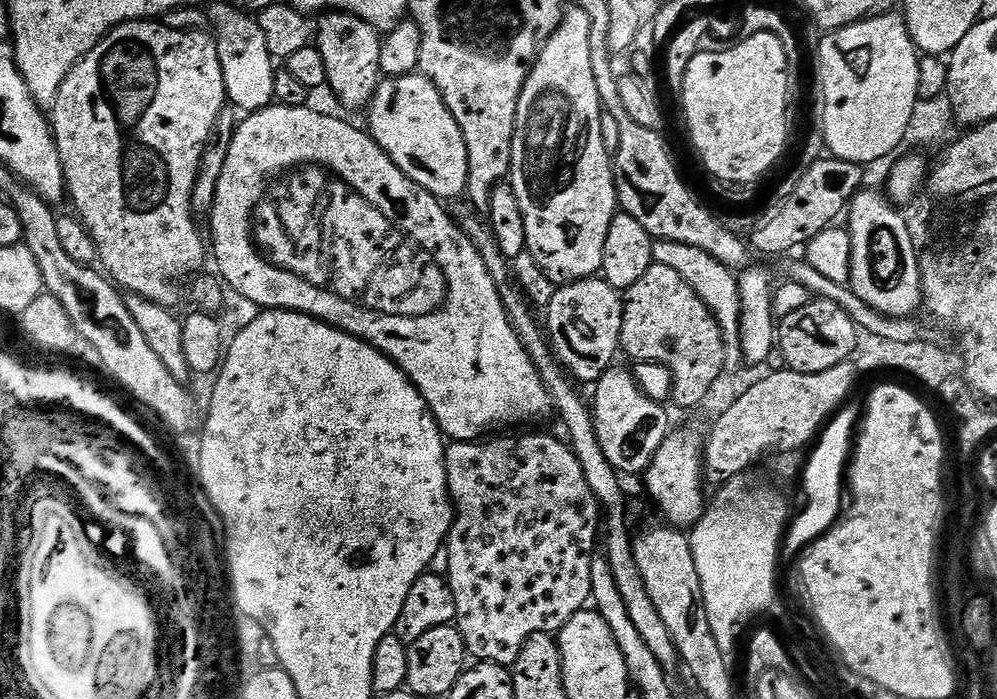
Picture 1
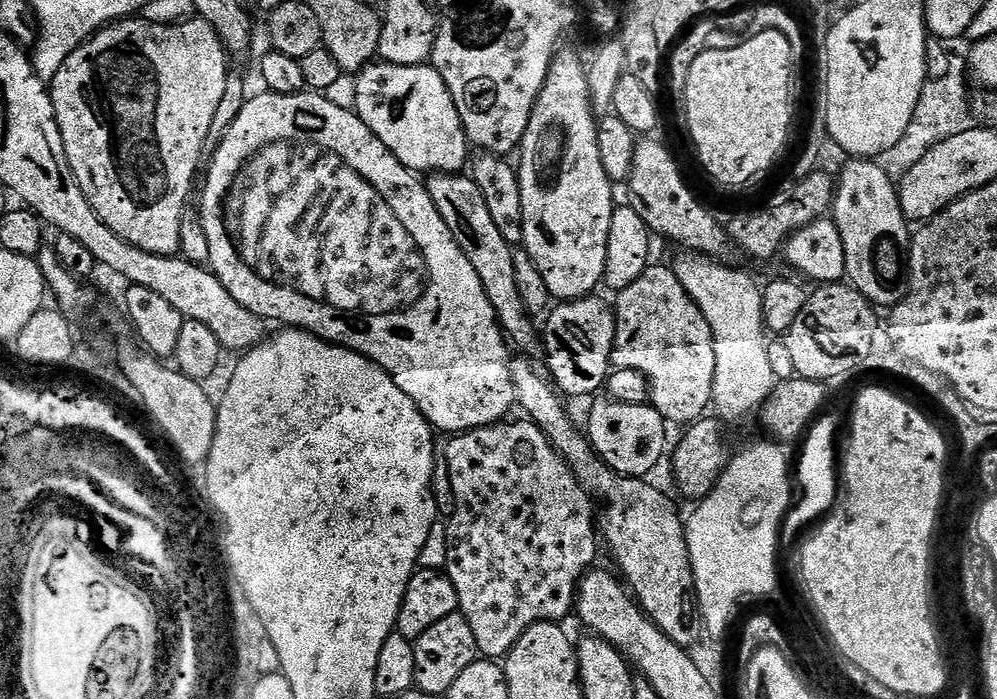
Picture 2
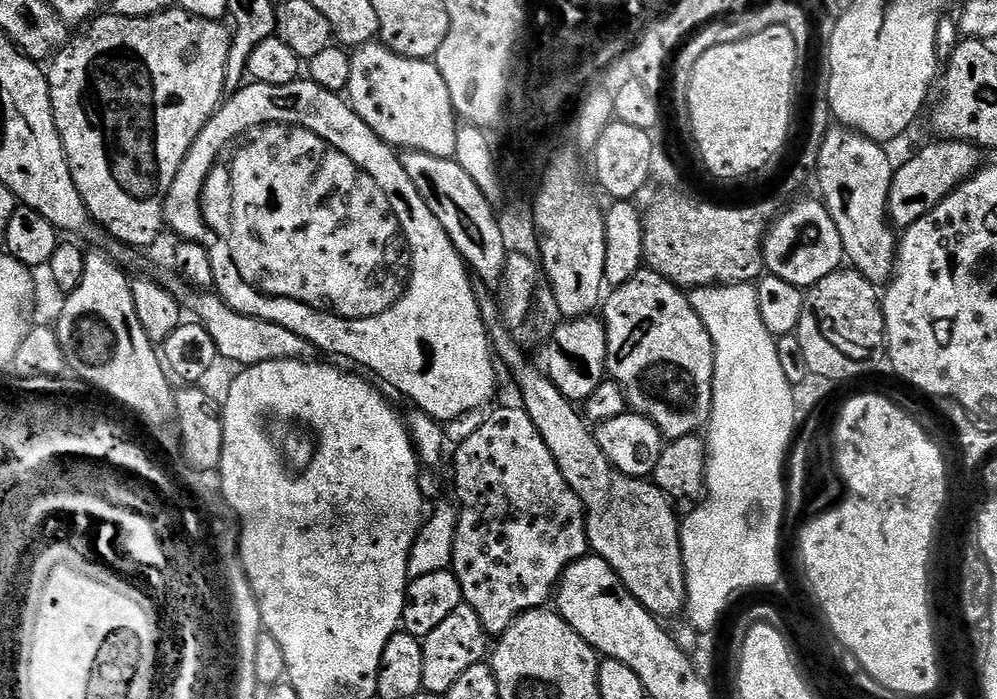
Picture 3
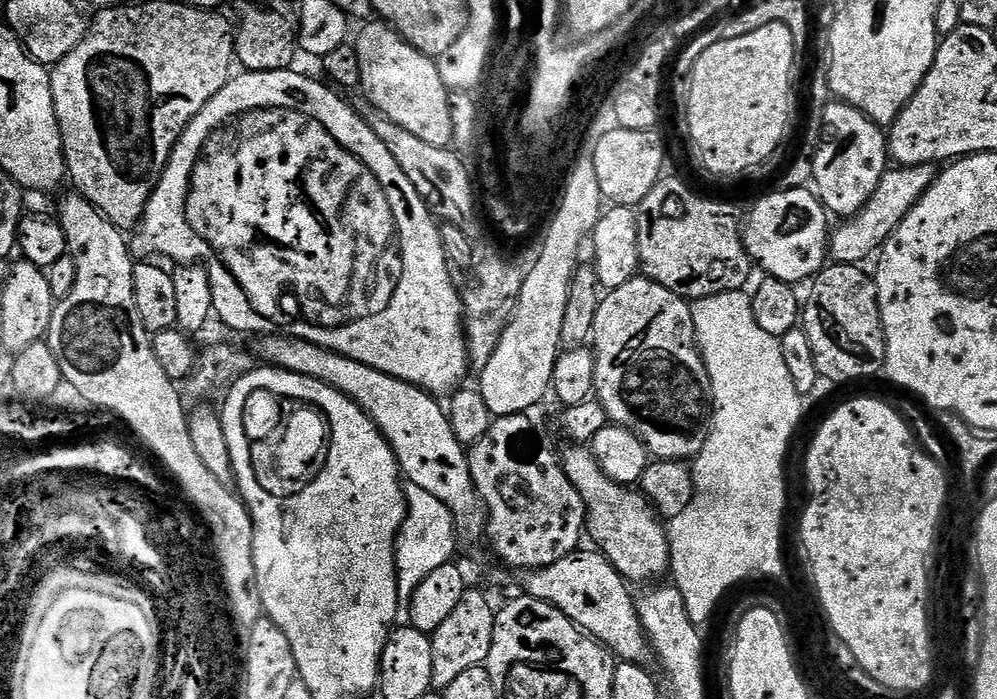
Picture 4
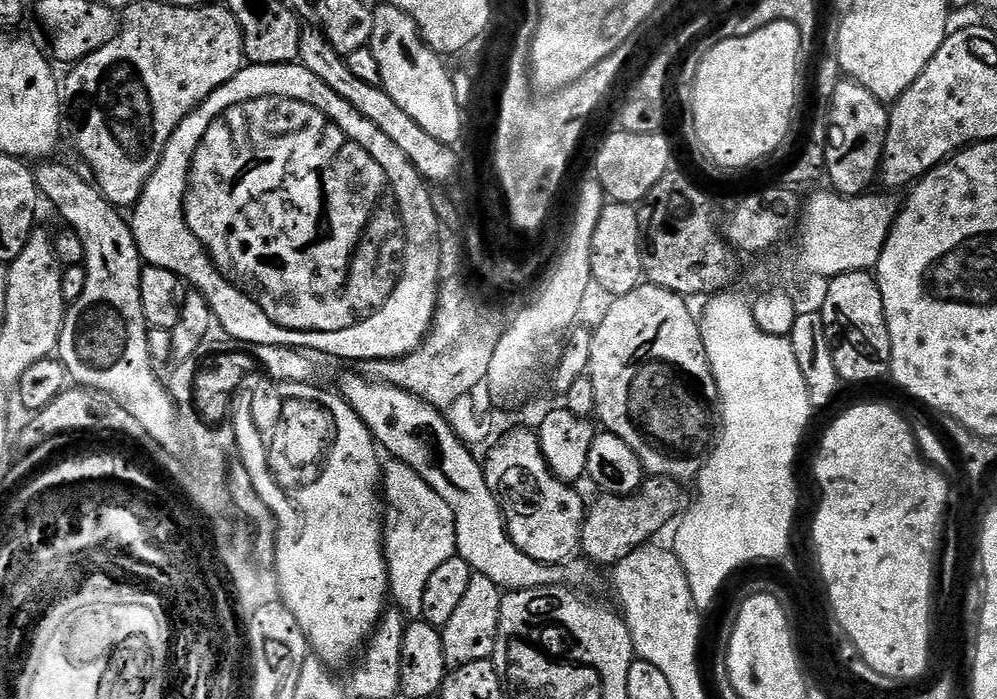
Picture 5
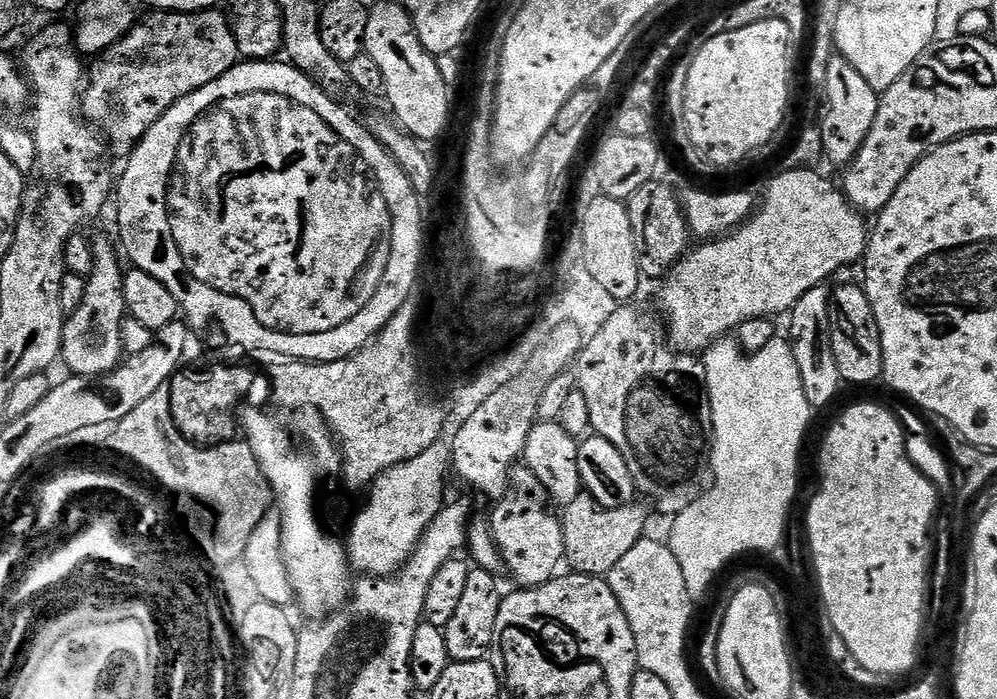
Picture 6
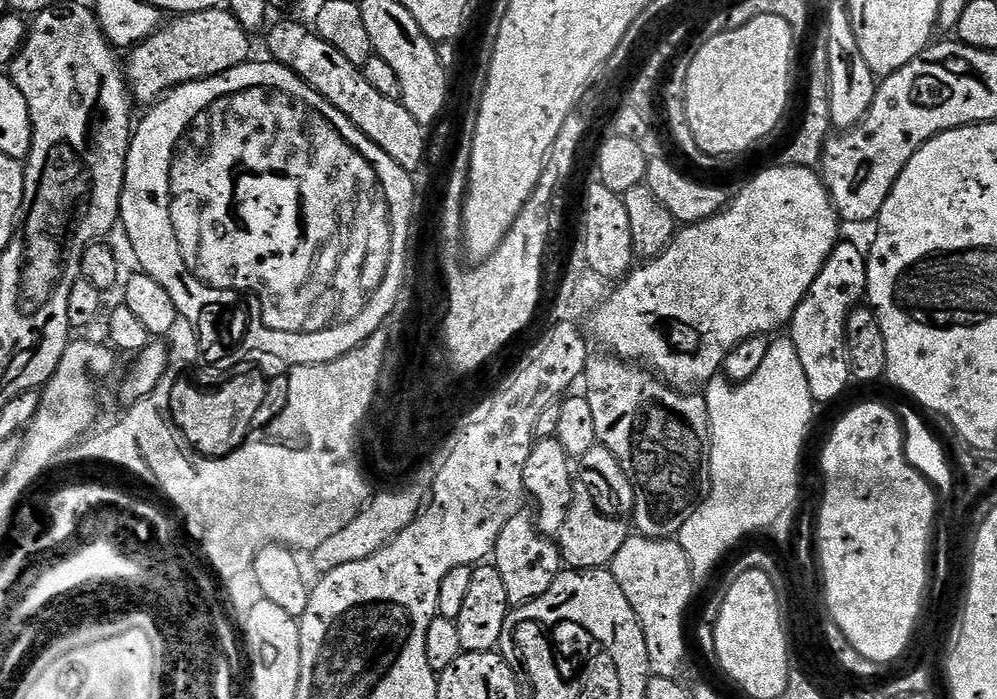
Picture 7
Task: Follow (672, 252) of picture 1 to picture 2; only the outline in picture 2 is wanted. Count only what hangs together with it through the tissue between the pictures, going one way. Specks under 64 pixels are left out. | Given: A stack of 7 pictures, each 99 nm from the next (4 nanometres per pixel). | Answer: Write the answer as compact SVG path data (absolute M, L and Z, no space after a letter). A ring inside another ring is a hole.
M680 254L676 261L670 264L672 273L682 282L689 298L696 303L702 318L710 326L710 334L714 338L714 386L712 399L717 408L719 419L744 420L751 412L759 413L772 398L772 391L777 386L774 370L770 370L770 354L768 353L769 337L764 327L764 311L762 310L762 288L748 272L739 272L736 268L727 268L724 262L699 254Z

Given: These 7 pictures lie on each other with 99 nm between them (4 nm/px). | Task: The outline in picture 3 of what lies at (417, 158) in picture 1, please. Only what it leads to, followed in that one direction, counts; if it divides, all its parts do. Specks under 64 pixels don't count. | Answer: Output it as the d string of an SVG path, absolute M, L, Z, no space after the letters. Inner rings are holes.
M373 42L362 44L352 52L350 82L346 99L352 109L370 126L377 140L396 150L422 151L438 158L455 157L458 146L458 115L452 105L450 90L442 82L442 74L432 60L402 58L394 54L385 44Z

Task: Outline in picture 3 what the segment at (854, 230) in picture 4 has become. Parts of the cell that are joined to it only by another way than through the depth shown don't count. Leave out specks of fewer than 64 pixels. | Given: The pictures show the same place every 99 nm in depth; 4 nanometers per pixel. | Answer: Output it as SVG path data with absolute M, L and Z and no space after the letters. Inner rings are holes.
M940 138L937 144L928 144L916 150L910 162L895 169L888 191L887 217L897 229L909 228L934 206L941 204L959 184L964 183L981 167L981 149L967 140Z

